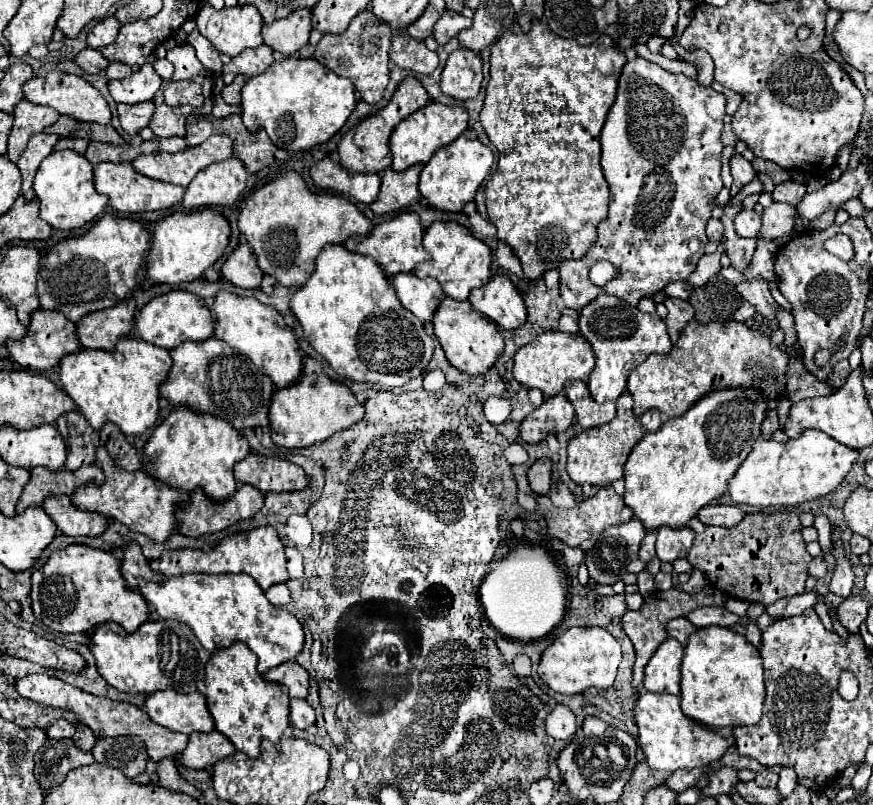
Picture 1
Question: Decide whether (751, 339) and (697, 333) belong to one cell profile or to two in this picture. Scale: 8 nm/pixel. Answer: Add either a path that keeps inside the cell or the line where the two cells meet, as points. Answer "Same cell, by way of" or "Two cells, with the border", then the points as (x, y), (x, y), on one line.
Same cell, by way of (732, 353)

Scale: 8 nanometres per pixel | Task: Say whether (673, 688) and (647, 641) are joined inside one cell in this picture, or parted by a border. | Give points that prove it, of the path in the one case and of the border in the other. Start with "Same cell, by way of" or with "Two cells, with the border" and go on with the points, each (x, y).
Two cells, with the border (643, 691), (645, 666), (647, 666), (653, 654), (657, 651), (657, 648), (668, 637)

